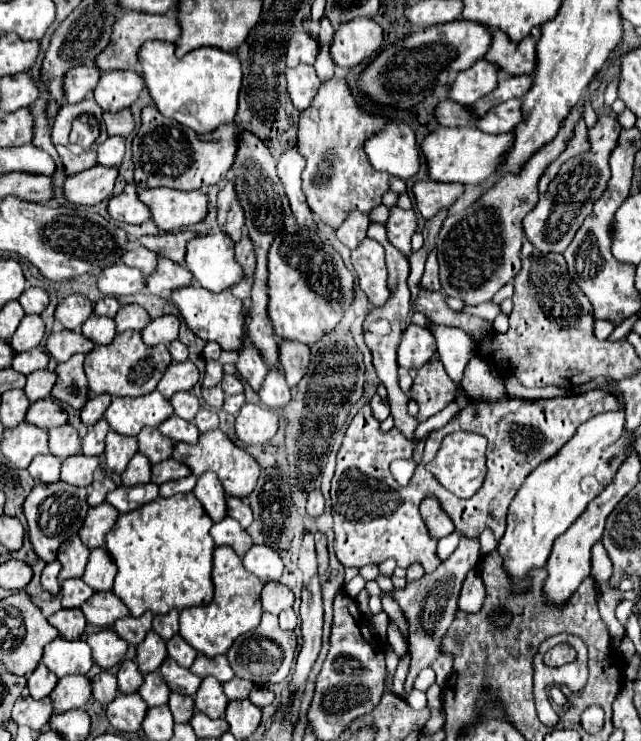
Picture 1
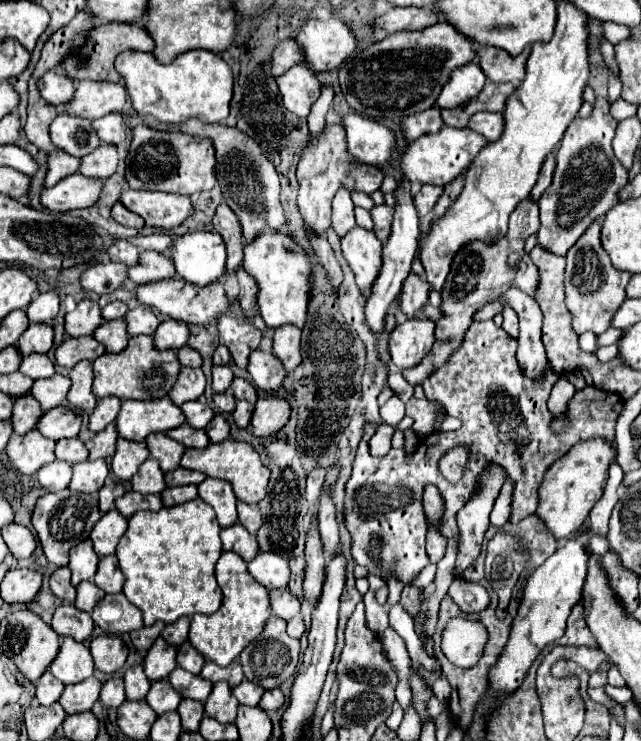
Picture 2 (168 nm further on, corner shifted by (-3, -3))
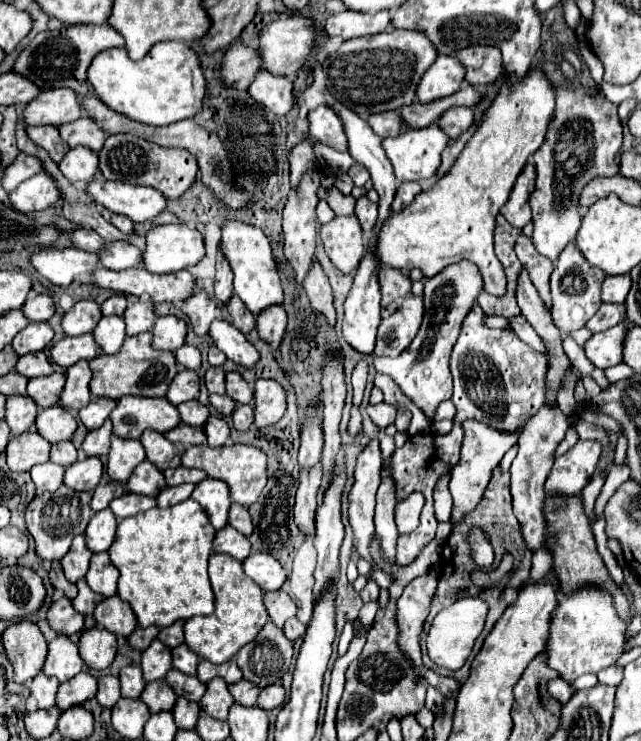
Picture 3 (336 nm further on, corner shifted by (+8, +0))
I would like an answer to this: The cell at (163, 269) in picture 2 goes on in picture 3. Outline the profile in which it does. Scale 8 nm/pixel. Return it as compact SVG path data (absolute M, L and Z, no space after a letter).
M111 241L105 243L105 249L101 249L101 265L113 271L129 269L129 267L139 267L143 265L141 261L141 249L127 241Z

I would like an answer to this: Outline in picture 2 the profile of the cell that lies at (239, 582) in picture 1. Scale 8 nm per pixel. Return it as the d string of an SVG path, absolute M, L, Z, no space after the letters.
M222 552L216 564L216 580L224 592L224 600L218 612L204 616L196 614L190 622L188 642L206 658L220 666L228 666L264 628L266 620L272 616L268 590L258 584L246 570L246 562L236 552Z

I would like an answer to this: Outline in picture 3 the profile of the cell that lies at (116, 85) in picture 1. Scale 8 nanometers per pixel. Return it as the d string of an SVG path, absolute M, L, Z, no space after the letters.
M71 89L41 91L21 111L25 125L63 125L81 117L79 97Z

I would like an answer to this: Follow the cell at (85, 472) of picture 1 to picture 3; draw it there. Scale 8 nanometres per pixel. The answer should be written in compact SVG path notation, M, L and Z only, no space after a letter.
M87 457L65 469L65 485L75 491L93 491L103 475L103 463L97 457Z

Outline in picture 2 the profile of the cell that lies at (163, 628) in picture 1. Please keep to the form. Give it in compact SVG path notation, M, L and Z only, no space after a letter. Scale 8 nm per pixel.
M182 616L180 620L176 620L176 624L166 624L162 638L172 644L172 646L180 646L182 642L188 640L188 626L190 626L190 618Z

